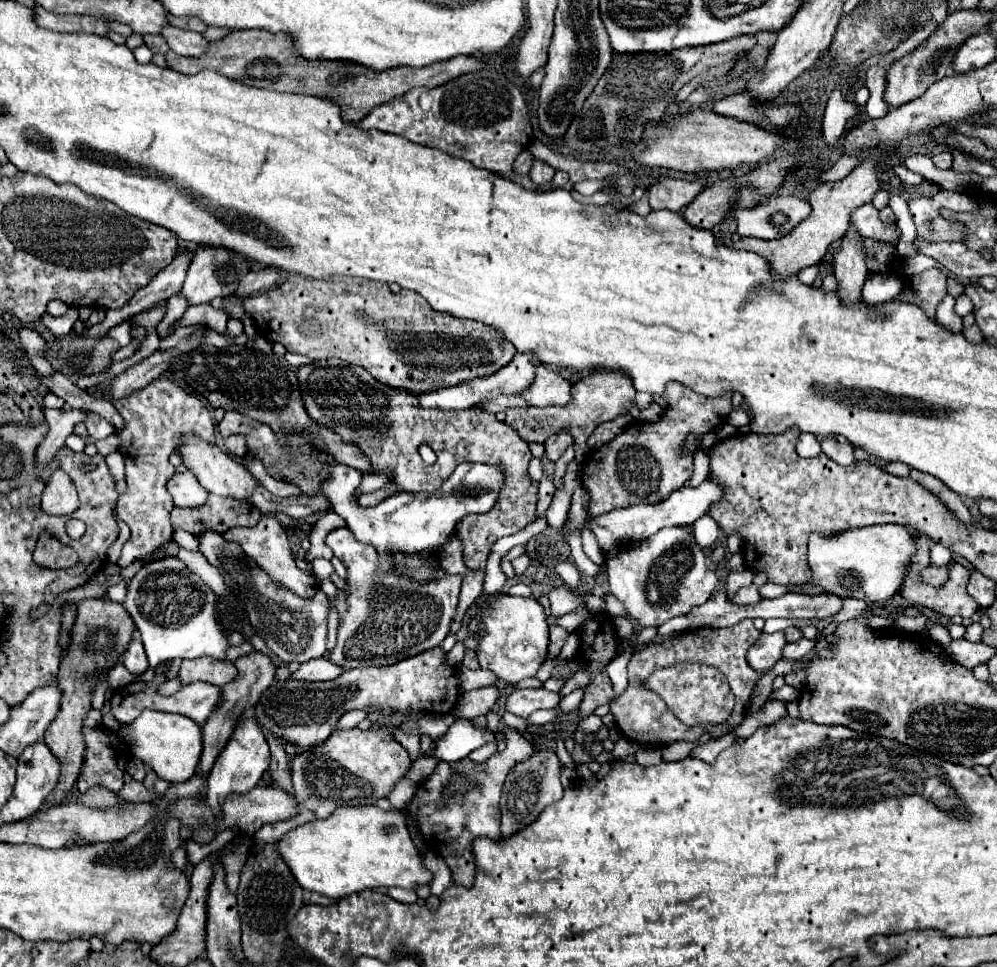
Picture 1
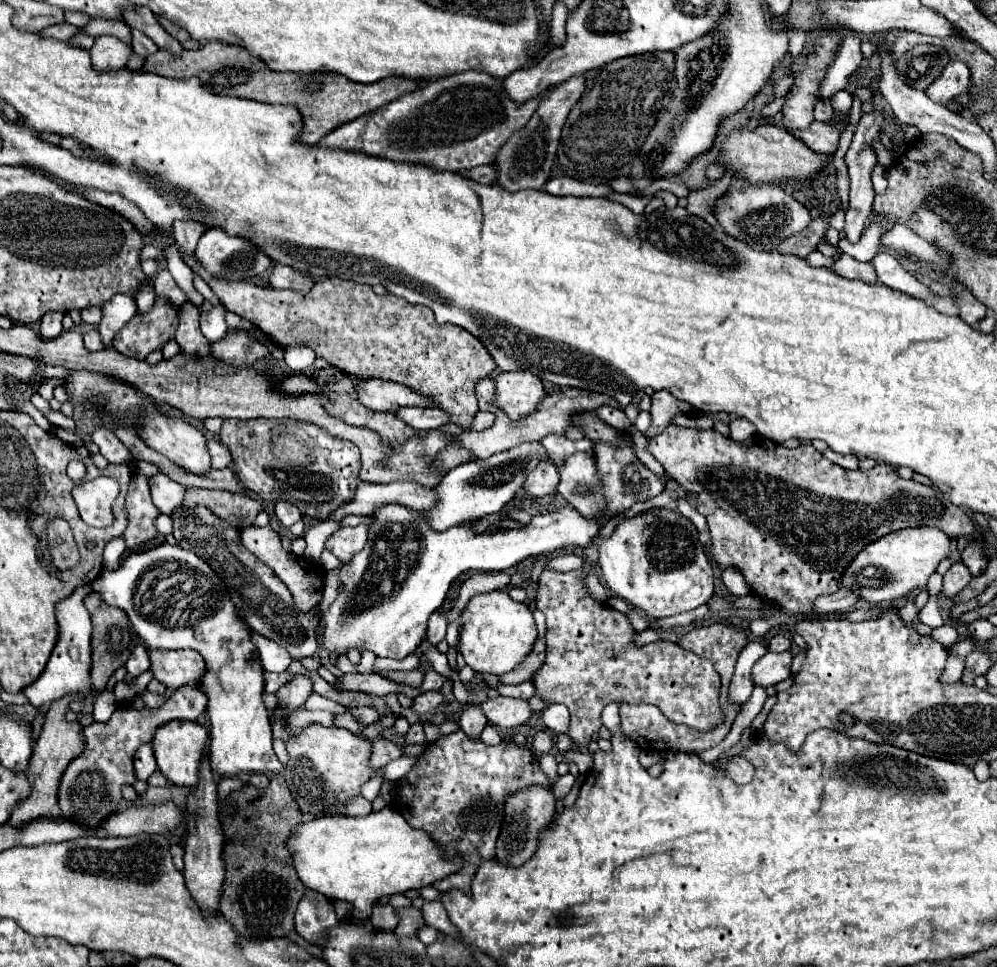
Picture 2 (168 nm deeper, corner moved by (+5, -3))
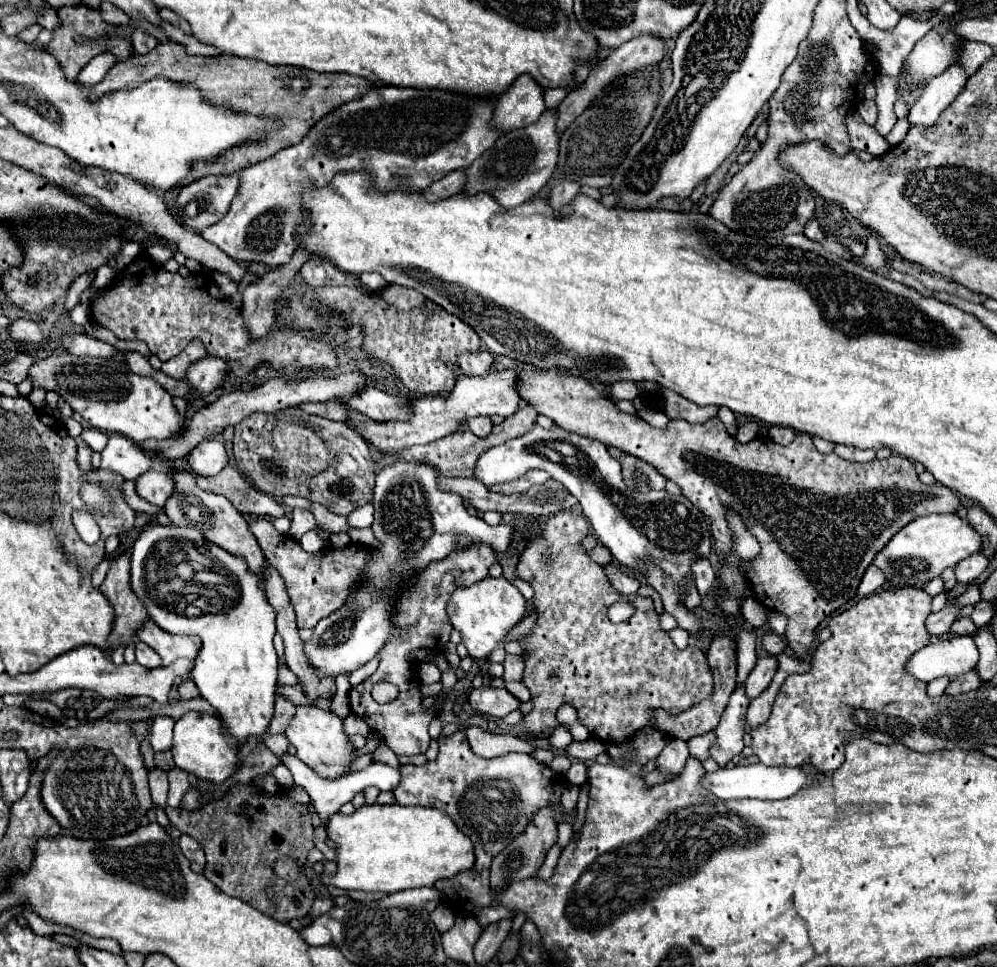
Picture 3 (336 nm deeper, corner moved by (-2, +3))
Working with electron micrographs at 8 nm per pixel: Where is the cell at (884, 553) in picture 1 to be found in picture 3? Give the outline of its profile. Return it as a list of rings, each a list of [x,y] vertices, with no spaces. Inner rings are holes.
[[[927,515],[927,517],[917,517],[911,521],[907,527],[903,527],[887,545],[881,549],[881,553],[875,555],[873,565],[877,565],[885,577],[887,583],[893,587],[925,587],[925,583],[937,575],[943,573],[943,569],[957,565],[961,559],[977,553],[981,549],[981,537],[971,529],[971,525],[957,515]]]

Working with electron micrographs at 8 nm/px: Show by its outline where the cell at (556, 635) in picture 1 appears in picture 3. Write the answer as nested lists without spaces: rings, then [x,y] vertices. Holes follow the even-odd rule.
[[[507,655],[503,661],[503,667],[505,667],[505,673],[503,673],[505,681],[521,681],[523,671],[525,671],[525,657],[523,655]]]

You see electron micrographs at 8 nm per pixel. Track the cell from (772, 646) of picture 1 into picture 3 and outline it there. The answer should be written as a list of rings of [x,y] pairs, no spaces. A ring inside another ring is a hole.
[[[739,685],[733,691],[733,695],[721,715],[721,723],[715,729],[717,743],[711,747],[711,757],[721,767],[725,767],[745,747],[743,735],[745,735],[747,707],[749,707],[749,697],[745,697],[745,685]]]

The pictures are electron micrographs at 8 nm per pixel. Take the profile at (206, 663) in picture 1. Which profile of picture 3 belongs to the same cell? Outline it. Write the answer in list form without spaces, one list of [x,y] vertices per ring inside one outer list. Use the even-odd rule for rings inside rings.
[[[147,621],[145,627],[139,631],[139,639],[163,659],[163,665],[171,665],[177,661],[177,657],[185,657],[195,661],[197,653],[201,651],[201,639],[199,637],[179,637],[179,635],[169,635],[163,629],[159,629],[153,621]]]

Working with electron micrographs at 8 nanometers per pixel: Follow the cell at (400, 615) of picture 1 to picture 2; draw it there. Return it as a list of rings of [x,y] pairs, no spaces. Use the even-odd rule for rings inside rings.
[[[366,525],[342,527],[340,531],[336,531],[334,535],[328,537],[326,549],[332,551],[342,563],[346,563],[346,561],[350,561],[350,557],[354,553],[362,551],[362,547],[366,545],[366,533],[368,533]]]

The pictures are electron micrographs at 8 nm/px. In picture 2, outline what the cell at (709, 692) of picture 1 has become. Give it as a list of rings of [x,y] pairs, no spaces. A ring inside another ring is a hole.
[[[544,569],[538,577],[538,595],[536,595],[536,609],[546,615],[546,659],[542,667],[532,675],[532,685],[536,687],[536,695],[548,705],[564,703],[570,709],[572,725],[570,735],[576,745],[588,745],[592,737],[602,727],[600,713],[608,703],[650,703],[656,705],[670,721],[684,723],[688,727],[708,731],[722,723],[722,711],[718,707],[718,693],[720,693],[720,677],[714,671],[708,659],[702,659],[672,641],[656,641],[646,645],[634,643],[634,627],[630,619],[612,609],[606,603],[596,601],[588,587],[584,585],[586,571],[568,571],[560,573],[554,569]]]

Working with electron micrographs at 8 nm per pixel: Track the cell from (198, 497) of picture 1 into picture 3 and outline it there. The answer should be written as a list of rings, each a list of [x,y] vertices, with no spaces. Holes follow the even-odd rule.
[[[149,469],[147,473],[143,473],[139,479],[137,479],[137,485],[135,485],[137,493],[153,503],[153,505],[159,505],[163,507],[165,501],[173,495],[173,477],[165,471],[155,471],[155,469]]]

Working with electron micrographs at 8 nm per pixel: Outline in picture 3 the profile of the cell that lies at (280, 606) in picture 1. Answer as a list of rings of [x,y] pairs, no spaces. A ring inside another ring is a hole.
[[[177,471],[177,473],[173,473],[173,479],[175,479],[175,491],[173,491],[173,495],[169,497],[169,501],[163,507],[165,515],[173,521],[173,525],[199,529],[209,543],[225,549],[227,553],[233,553],[235,557],[243,557],[247,561],[249,571],[253,571],[255,575],[259,575],[263,579],[265,569],[267,569],[267,559],[265,559],[265,553],[259,547],[257,539],[249,531],[245,517],[225,497],[201,491],[195,485],[195,477],[191,473]]]

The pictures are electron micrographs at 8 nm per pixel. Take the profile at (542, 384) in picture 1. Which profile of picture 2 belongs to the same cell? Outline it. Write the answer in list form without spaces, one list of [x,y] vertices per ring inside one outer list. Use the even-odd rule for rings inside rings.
[[[512,371],[512,373],[494,373],[496,395],[492,405],[504,411],[512,421],[524,419],[546,395],[542,381],[530,371]]]

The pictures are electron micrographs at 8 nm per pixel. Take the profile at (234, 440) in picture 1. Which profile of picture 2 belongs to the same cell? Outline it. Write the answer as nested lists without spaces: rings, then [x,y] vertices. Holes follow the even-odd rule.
[[[216,439],[208,441],[208,451],[210,451],[210,459],[212,459],[212,469],[224,469],[232,463],[230,451]]]

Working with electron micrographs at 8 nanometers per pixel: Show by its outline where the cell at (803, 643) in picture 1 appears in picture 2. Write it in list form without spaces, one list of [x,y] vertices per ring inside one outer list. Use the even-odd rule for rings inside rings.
[[[790,651],[764,655],[752,667],[754,685],[770,687],[770,685],[776,685],[776,683],[788,679],[790,677],[790,663],[792,663],[792,653]]]

